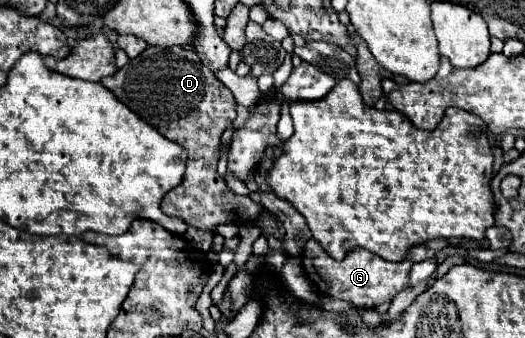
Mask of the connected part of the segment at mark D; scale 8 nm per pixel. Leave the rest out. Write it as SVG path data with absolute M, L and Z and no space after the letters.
M152 45L100 83L166 139L180 143L186 149L188 161L184 179L162 199L162 211L166 215L184 219L186 225L196 229L210 231L216 231L222 223L246 225L262 215L264 209L260 203L232 193L216 171L220 137L236 117L236 101L230 89L214 77L214 71L210 71L192 49Z

